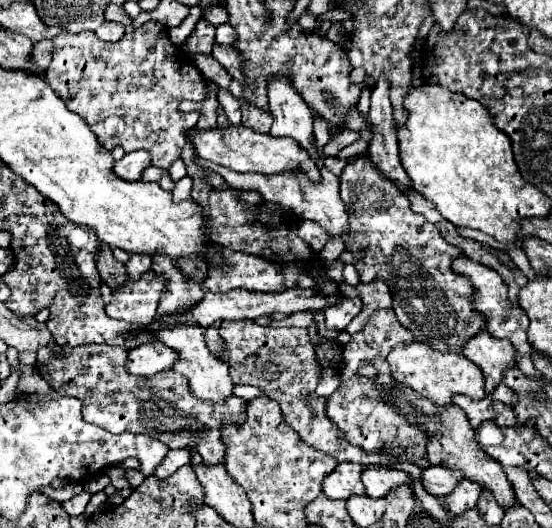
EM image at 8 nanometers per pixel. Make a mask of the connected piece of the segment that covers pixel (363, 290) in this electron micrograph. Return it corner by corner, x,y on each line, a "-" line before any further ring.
374,279
372,283
358,283
352,287
354,295
362,299
362,311
356,319
352,319
352,323
346,327
348,333
356,333
360,329
360,325
366,323
366,319
372,315
372,311
376,309
388,309
392,307
392,295
388,285
382,279

